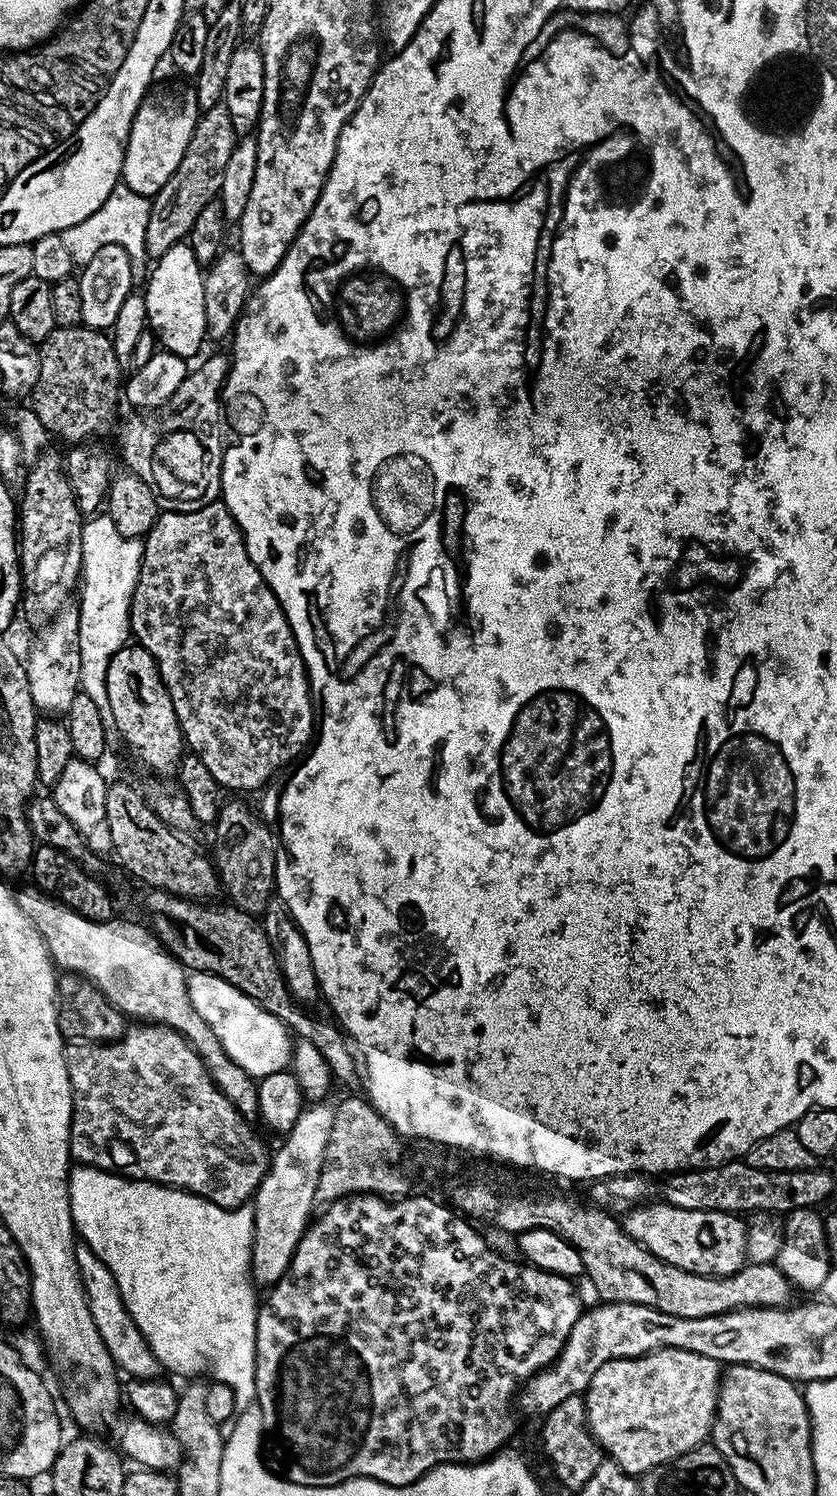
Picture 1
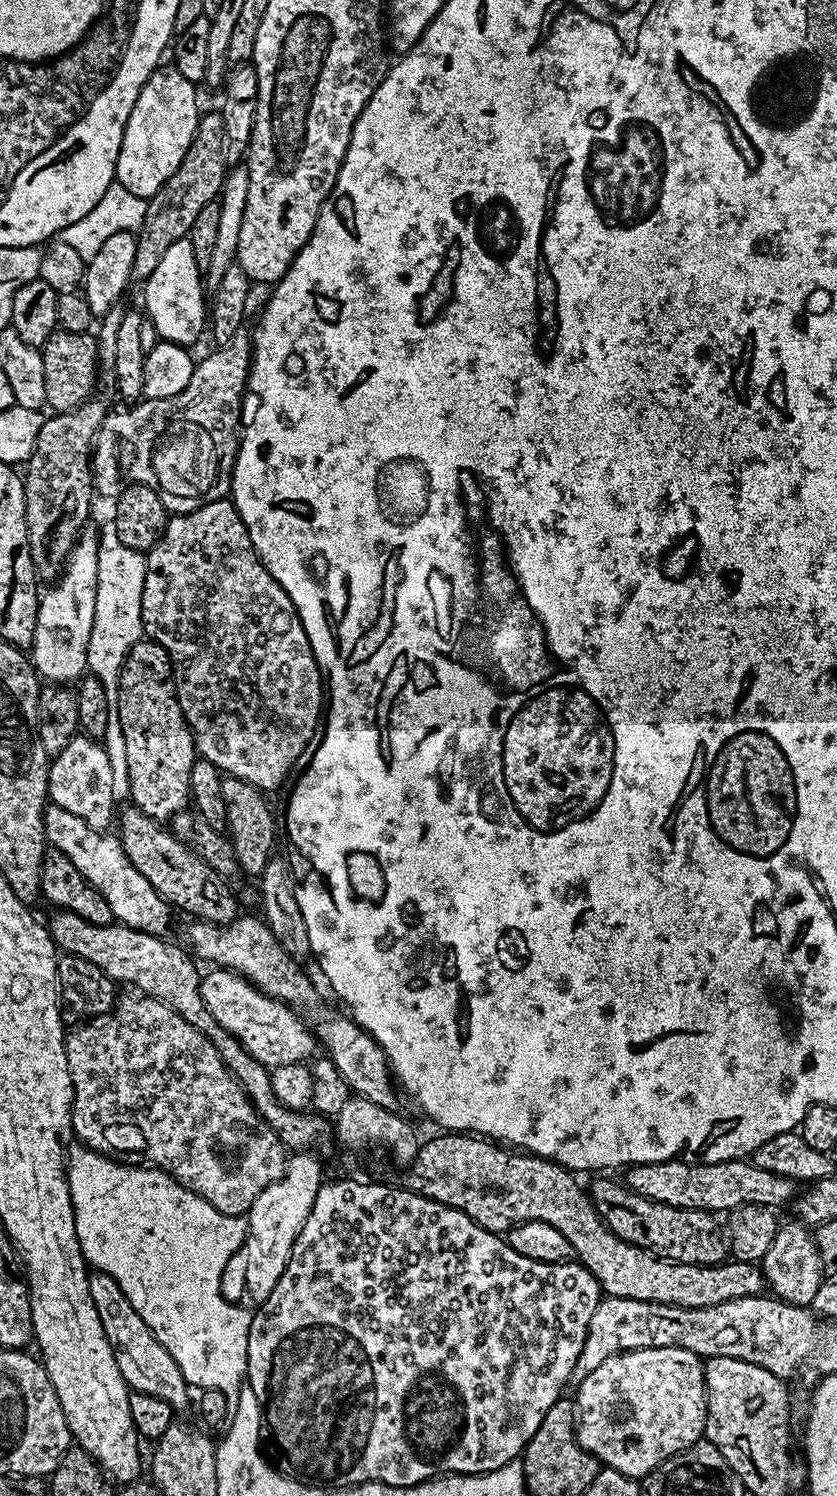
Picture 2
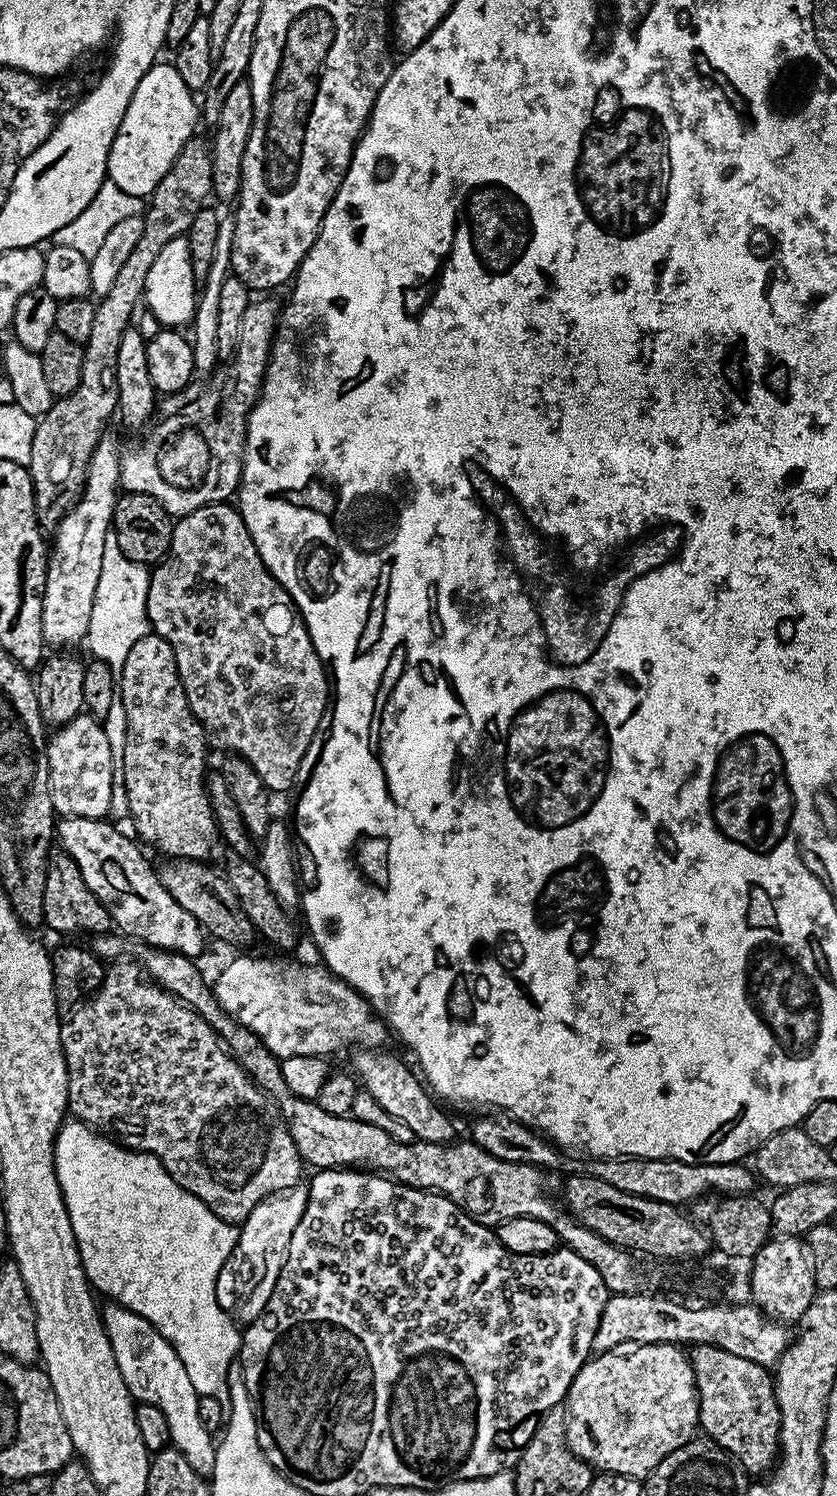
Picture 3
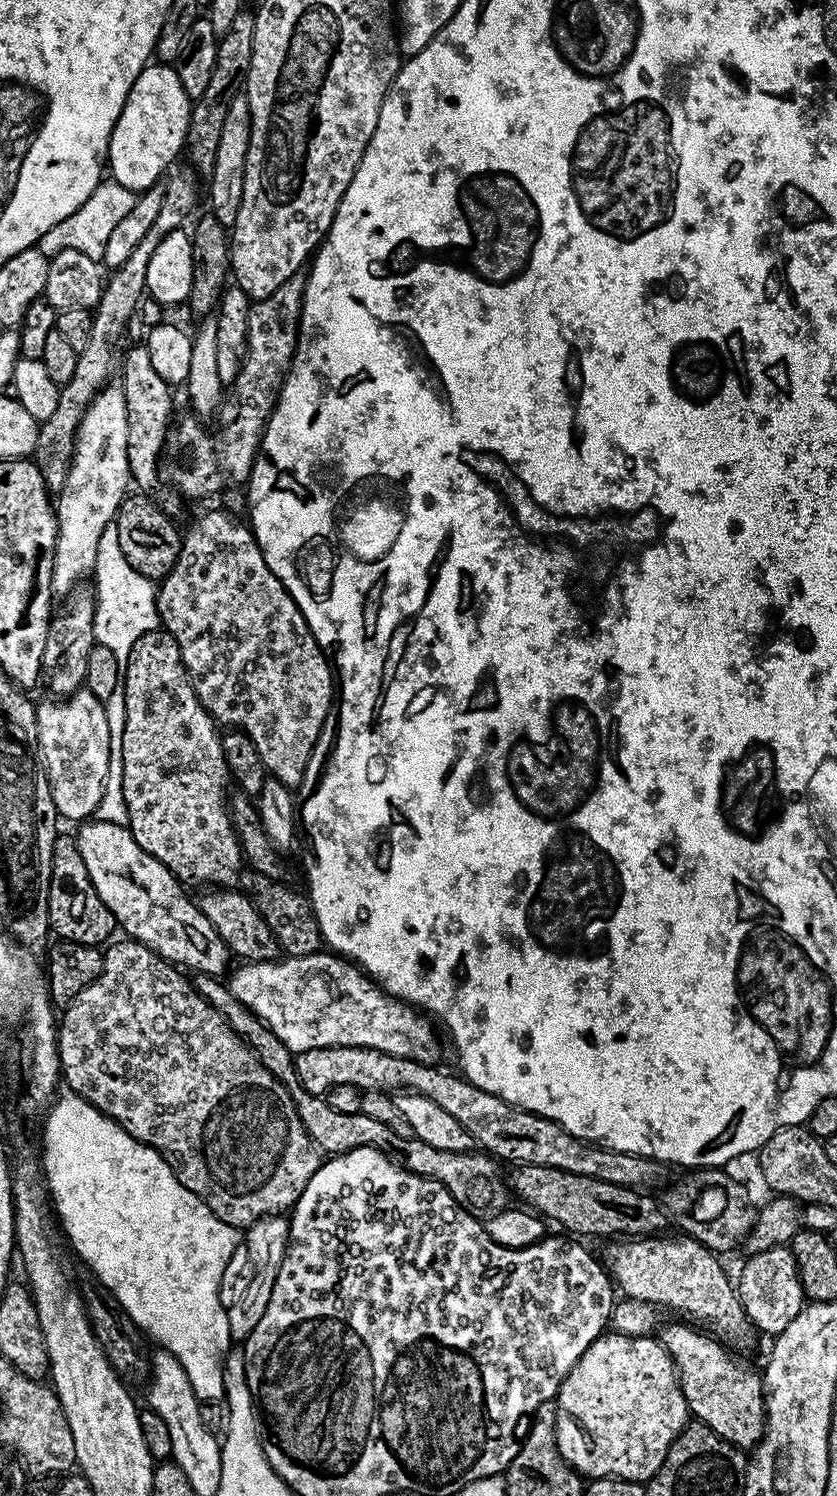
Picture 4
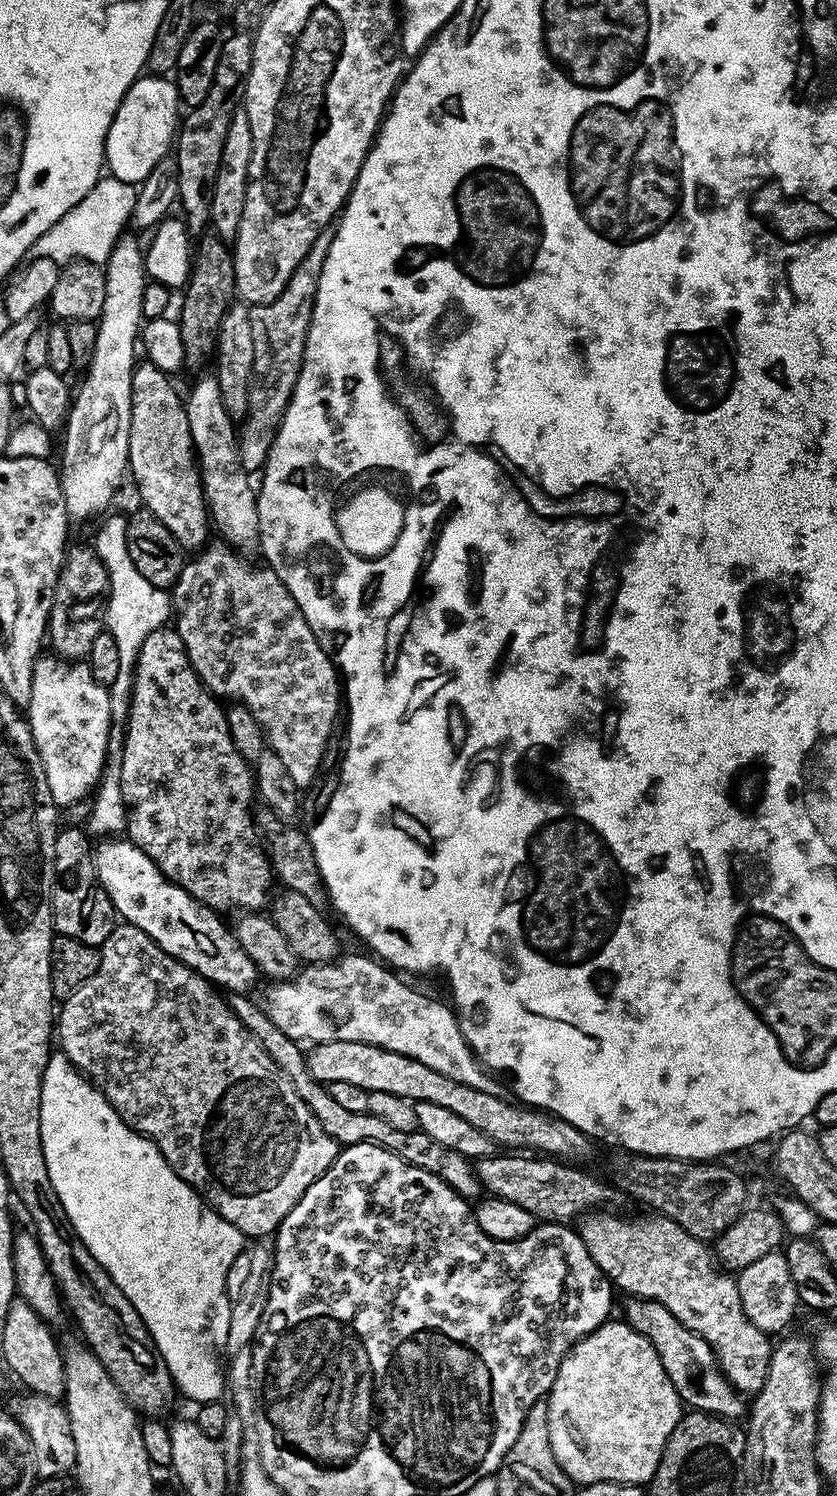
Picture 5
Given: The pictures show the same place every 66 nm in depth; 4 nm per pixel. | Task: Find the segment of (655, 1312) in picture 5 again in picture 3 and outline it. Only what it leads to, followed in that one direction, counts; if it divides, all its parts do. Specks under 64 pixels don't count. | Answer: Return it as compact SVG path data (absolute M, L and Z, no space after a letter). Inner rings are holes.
M709 1344L695 1345L690 1359L703 1435L718 1442L745 1473L767 1473L777 1463L780 1450L780 1411L773 1373L765 1365L750 1362L750 1358L738 1358L738 1354L730 1354L730 1350Z

